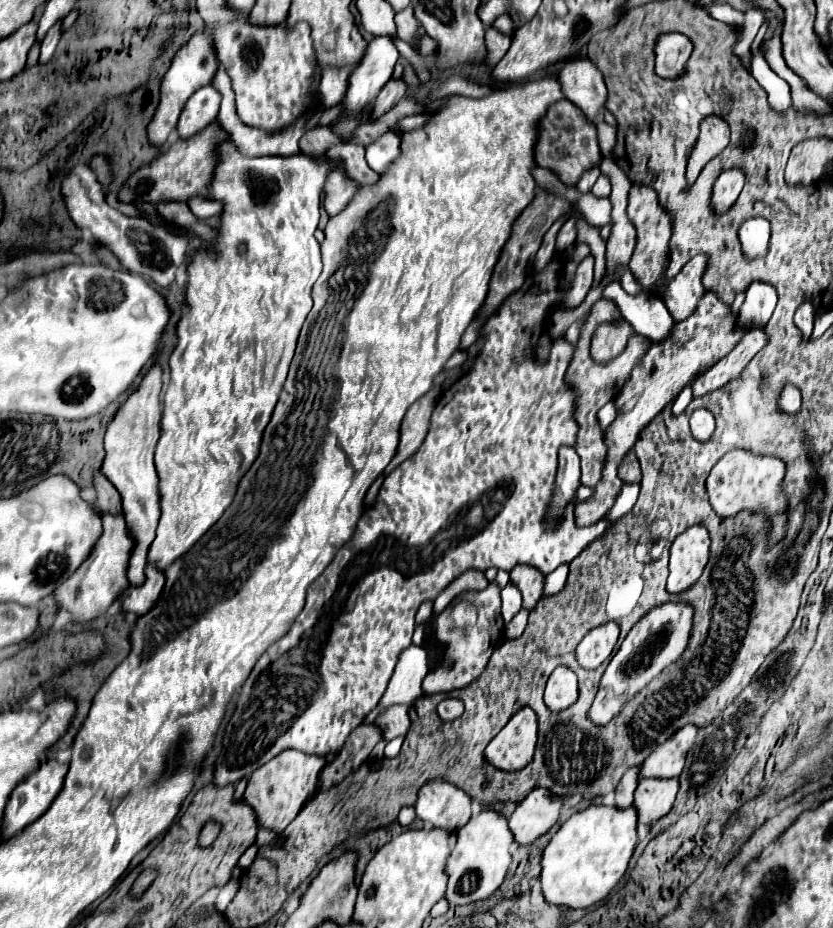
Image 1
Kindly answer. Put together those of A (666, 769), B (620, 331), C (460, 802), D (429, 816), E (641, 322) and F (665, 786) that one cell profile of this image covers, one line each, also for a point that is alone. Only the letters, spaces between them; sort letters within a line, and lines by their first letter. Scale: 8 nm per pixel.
A
B
C D
E
F

